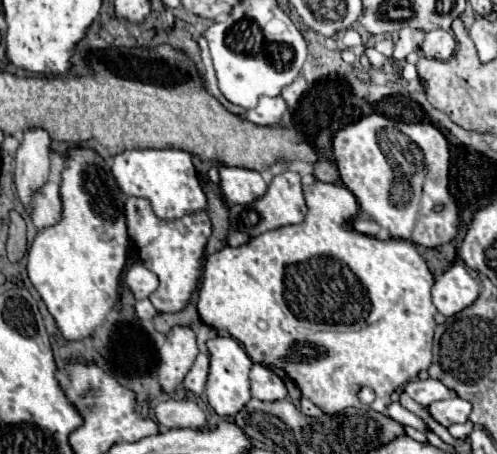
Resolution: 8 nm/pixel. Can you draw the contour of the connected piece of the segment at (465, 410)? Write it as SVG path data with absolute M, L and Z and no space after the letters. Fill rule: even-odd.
M452 396L452 398L442 400L442 402L432 402L428 406L428 412L432 414L432 418L436 422L440 422L442 426L448 428L452 424L464 424L472 412L472 406L468 400Z

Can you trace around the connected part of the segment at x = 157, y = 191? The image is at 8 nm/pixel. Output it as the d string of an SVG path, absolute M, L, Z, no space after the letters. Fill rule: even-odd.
M124 150L112 160L112 176L126 196L146 198L160 220L206 210L206 196L196 178L192 156L184 150Z

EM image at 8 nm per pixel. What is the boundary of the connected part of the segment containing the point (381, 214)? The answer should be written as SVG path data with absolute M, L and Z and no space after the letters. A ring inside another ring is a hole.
M370 114L360 122L338 130L332 138L332 152L340 180L356 196L360 210L378 222L378 226L388 230L390 238L412 240L414 244L436 248L456 236L460 226L460 210L454 198L450 198L450 210L444 210L444 214L434 214L430 210L430 234L414 234L420 216L420 198L426 170L430 168L430 172L450 172L450 146L434 124L404 124L380 114Z

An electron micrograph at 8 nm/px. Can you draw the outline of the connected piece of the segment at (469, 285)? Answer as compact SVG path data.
M456 262L442 276L438 276L432 288L434 306L444 316L452 316L464 310L478 298L478 294L480 294L480 284L462 262Z

